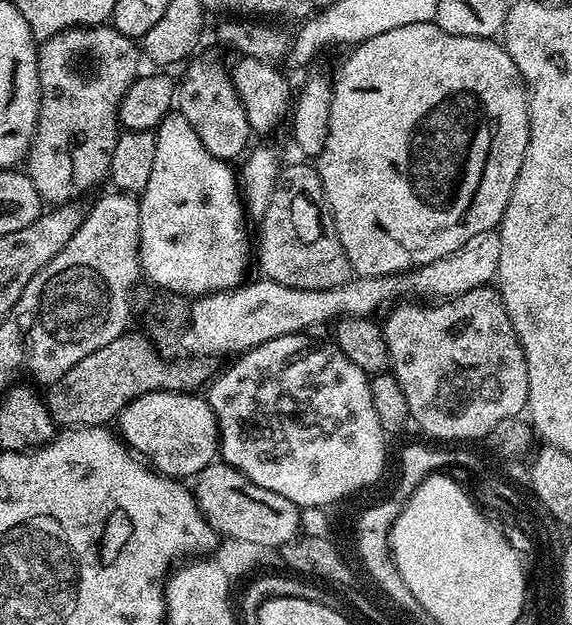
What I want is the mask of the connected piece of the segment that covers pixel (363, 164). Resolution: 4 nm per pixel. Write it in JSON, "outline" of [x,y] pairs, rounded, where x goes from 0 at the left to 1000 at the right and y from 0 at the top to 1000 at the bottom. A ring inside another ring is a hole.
{"outline":[[[736,35],[706,38],[706,45],[685,45],[685,51],[664,51],[664,58],[650,58],[626,69],[610,85],[591,112],[591,126],[586,123],[580,131],[584,152],[573,192],[573,224],[566,224],[566,237],[554,250],[552,270],[614,434],[636,445],[699,438],[722,432],[726,426],[755,422],[820,390],[825,378],[865,366],[892,325],[909,262],[916,262],[916,243],[923,237],[927,216],[920,141],[913,134],[913,118],[895,90],[888,90],[883,72],[864,61],[797,58],[776,51],[759,35]]]}

